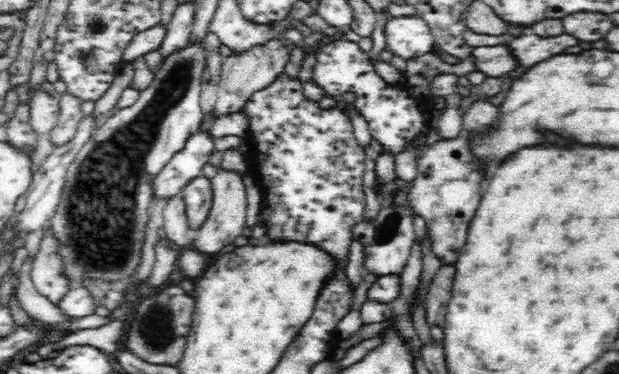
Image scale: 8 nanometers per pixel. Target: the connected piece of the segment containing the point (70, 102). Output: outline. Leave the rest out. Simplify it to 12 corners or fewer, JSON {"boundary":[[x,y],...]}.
{"boundary":[[60,94],[61,114],[48,139],[56,146],[75,137],[83,99]]}

